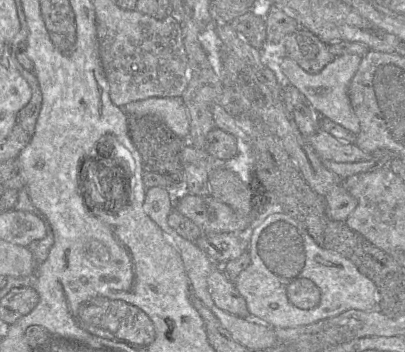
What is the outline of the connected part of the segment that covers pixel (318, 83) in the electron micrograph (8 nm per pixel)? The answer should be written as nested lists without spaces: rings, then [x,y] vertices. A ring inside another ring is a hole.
[[[344,54],[335,56],[334,60],[327,64],[319,73],[306,72],[297,62],[285,57],[281,63],[281,69],[289,83],[303,96],[312,109],[320,116],[341,125],[348,131],[358,134],[360,130],[359,119],[356,116],[348,94],[349,85],[361,63],[362,56],[356,54]]]

